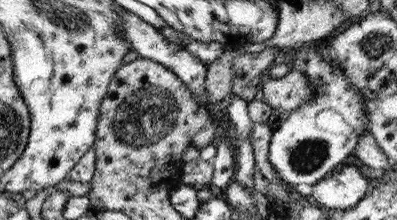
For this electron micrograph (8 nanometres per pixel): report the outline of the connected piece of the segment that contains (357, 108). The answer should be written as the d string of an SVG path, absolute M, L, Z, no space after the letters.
M311 43L309 46L299 44L294 49L296 51L293 62L295 71L307 74L307 81L313 87L313 94L307 98L307 102L303 102L301 106L289 112L289 116L279 124L279 127L271 131L267 160L278 177L285 183L315 185L320 179L346 163L347 159L353 156L357 145L357 136L360 136L363 129L368 127L369 120L365 114L365 109L367 109L365 101L359 92L349 86L347 78L342 74L342 69L339 69L338 65L332 65L330 59L322 59L323 56L326 57L324 44L320 51L315 48L315 43Z

